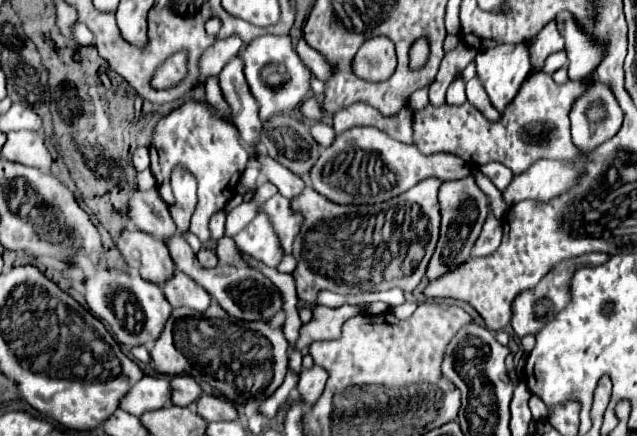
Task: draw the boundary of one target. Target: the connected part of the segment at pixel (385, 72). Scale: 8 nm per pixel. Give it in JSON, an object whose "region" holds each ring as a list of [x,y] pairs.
{"region":[[[386,36],[366,40],[354,58],[354,72],[364,80],[386,80],[394,74],[394,68],[396,52],[392,40]]]}

